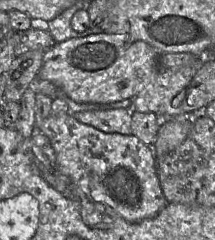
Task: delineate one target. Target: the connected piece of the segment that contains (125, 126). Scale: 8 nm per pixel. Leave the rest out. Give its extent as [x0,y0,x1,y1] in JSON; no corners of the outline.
[71,108,132,134]

